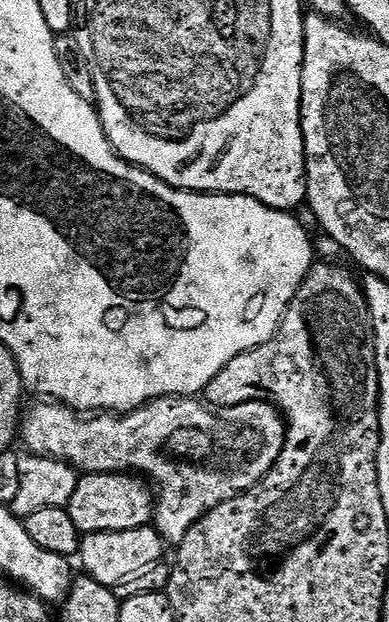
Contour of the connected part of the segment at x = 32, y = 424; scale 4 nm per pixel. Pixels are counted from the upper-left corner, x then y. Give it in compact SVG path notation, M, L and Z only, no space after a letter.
M163 396L159 400L150 401L144 404L142 408L138 408L128 414L95 414L90 418L76 412L73 408L67 407L65 404L58 402L39 402L39 405L37 405L28 416L26 413L26 415L22 417L21 440L23 436L24 446L36 457L64 461L83 474L93 472L128 472L131 474L142 474L148 481L153 482L154 487L157 489L157 503L155 505L155 518L153 521L154 527L158 528L159 533L163 535L164 541L171 542L171 540L174 540L174 542L180 542L185 538L187 531L198 523L203 516L209 515L215 507L221 506L222 503L229 502L230 499L245 494L250 488L255 488L259 483L263 482L278 462L279 455L284 450L284 444L287 441L288 434L288 425L285 423L280 409L278 412L273 405L263 404L264 401L262 399L251 400L247 404L237 404L233 408L221 408L218 410L212 410L206 403L200 402L200 404L198 404L197 401L198 399L195 398Z

